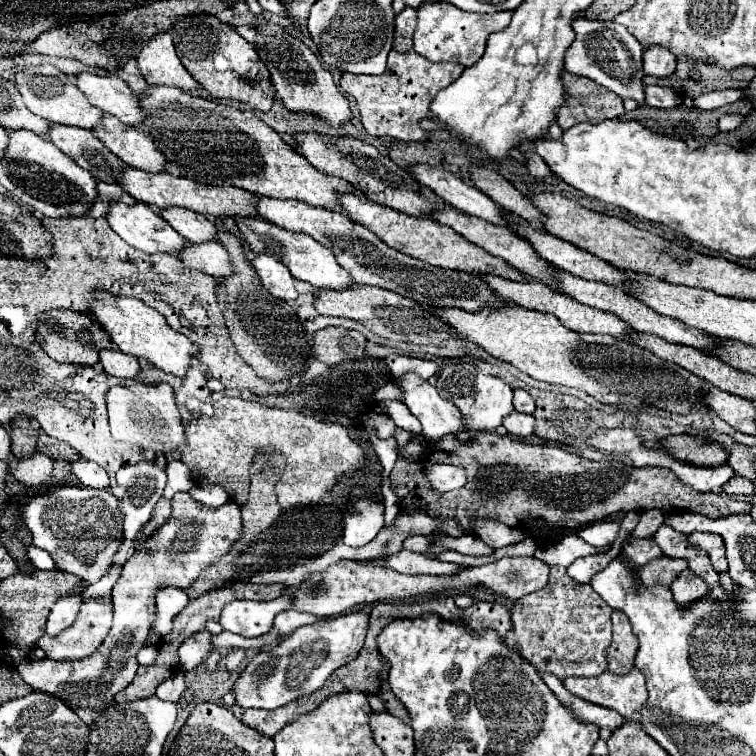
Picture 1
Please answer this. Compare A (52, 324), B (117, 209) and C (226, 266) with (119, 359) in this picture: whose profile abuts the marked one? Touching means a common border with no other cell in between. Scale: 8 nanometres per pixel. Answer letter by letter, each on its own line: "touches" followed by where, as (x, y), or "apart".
A: touches (102, 349)
B: apart
C: apart

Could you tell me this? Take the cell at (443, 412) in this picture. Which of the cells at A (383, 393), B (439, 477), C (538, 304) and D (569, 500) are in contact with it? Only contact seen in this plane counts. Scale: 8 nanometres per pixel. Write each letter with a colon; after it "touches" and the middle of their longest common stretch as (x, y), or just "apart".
A: touches (400, 388)
B: apart
C: apart
D: touches (446, 435)

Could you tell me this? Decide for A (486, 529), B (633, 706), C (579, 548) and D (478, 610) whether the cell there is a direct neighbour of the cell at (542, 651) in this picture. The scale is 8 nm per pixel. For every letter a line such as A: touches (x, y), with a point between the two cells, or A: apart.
A: apart
B: touches (583, 676)
C: touches (559, 565)
D: touches (510, 617)

